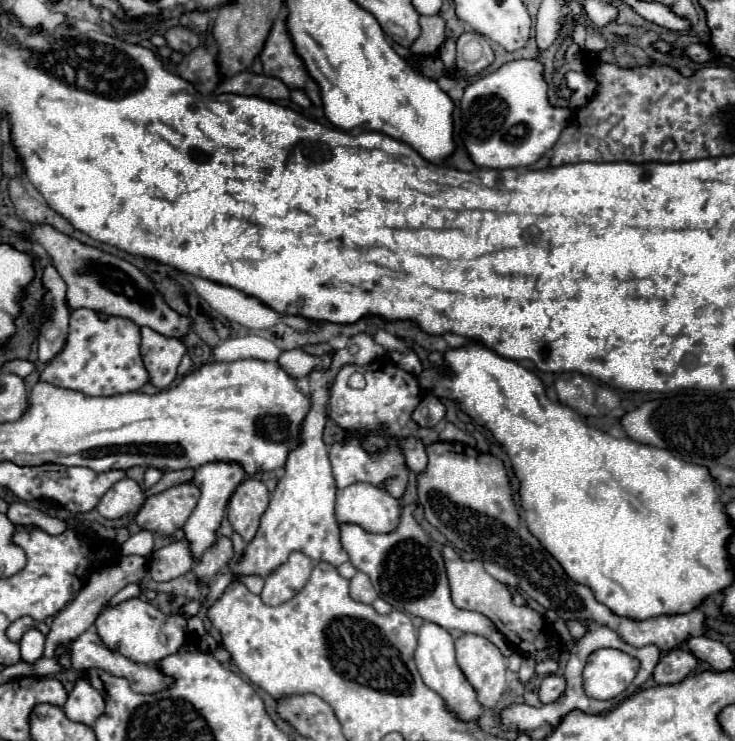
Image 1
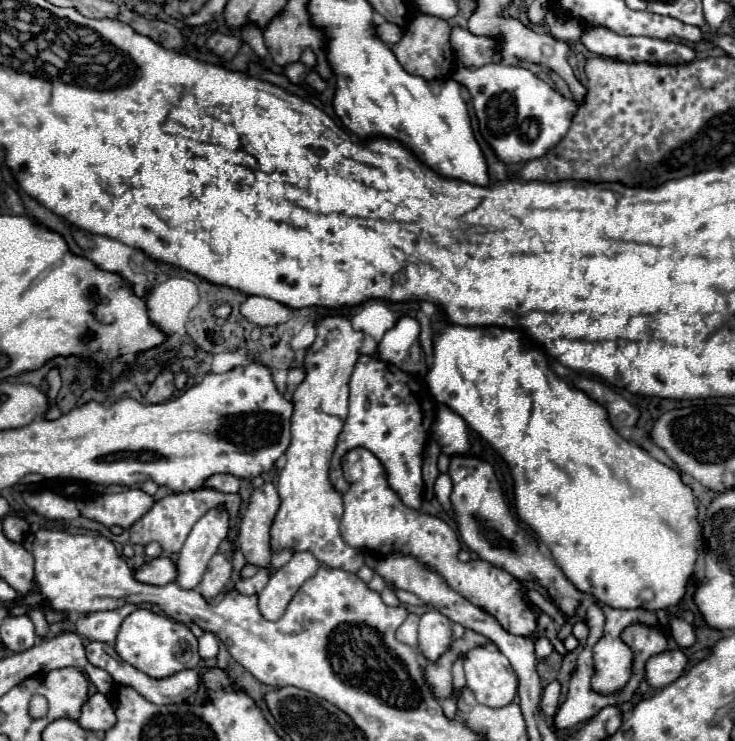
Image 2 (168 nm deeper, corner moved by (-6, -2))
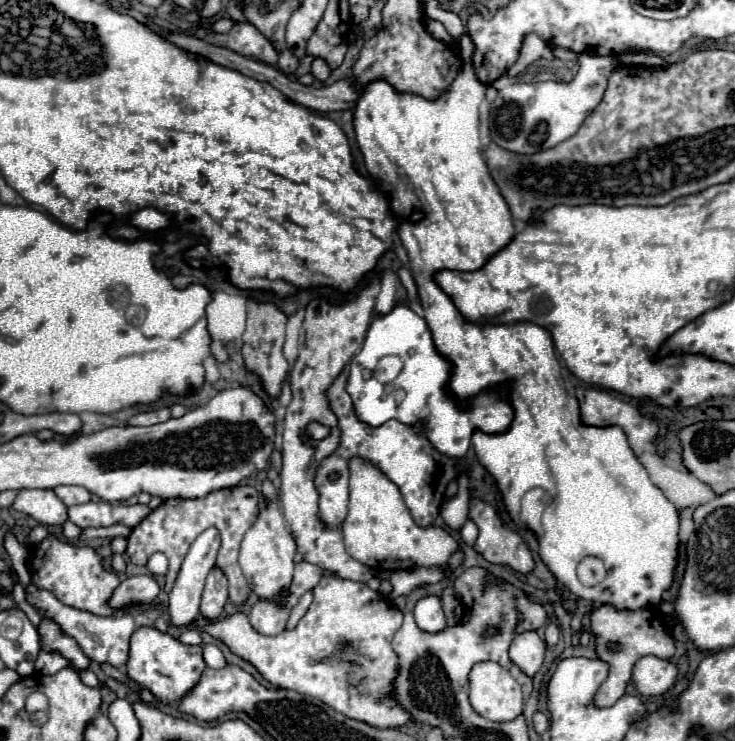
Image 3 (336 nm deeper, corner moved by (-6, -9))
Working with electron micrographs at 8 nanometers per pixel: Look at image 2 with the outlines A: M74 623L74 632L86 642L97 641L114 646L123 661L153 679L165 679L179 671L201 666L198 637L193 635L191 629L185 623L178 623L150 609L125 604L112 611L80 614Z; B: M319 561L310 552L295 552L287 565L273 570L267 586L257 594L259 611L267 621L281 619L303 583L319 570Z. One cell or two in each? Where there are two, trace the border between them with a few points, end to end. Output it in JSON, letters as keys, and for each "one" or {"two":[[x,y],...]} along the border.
{"A":{"two":[[139,607],[131,612],[120,624],[113,643],[114,645]]},"B":"one"}

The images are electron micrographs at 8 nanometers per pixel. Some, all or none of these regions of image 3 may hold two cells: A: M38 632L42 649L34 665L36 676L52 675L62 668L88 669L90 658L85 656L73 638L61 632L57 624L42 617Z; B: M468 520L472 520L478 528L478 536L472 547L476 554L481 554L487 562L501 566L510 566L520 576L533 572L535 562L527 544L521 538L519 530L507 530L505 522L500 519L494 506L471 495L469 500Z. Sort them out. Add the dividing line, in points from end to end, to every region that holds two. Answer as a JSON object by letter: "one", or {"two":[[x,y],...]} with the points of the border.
{"A":{"two":[[42,648],[55,649],[66,657],[74,668]]},"B":"one"}

